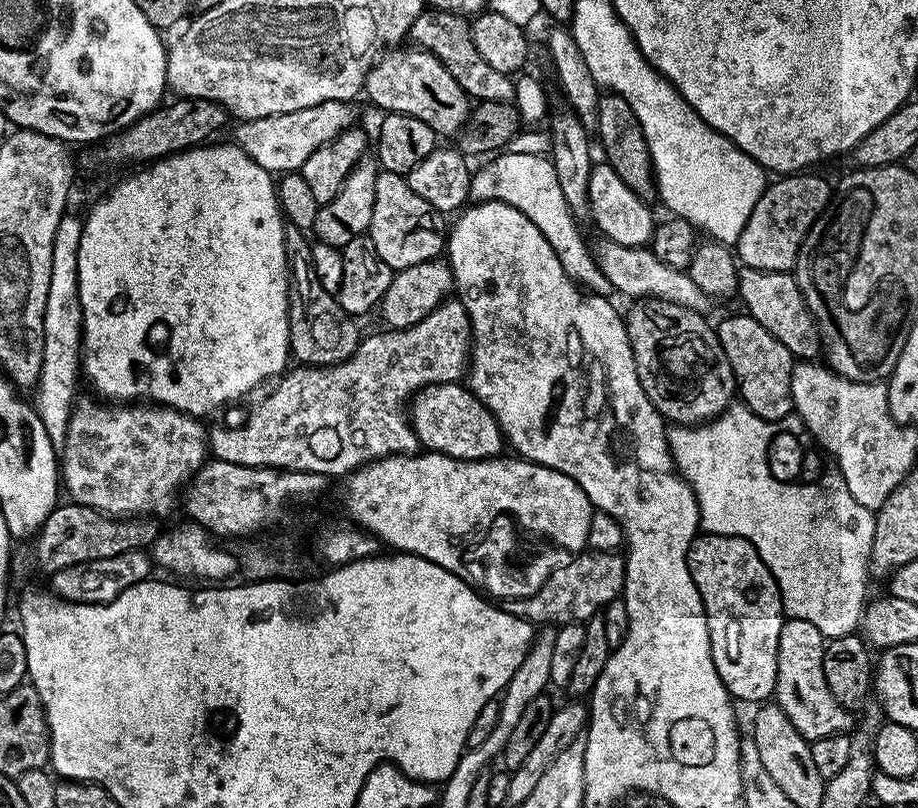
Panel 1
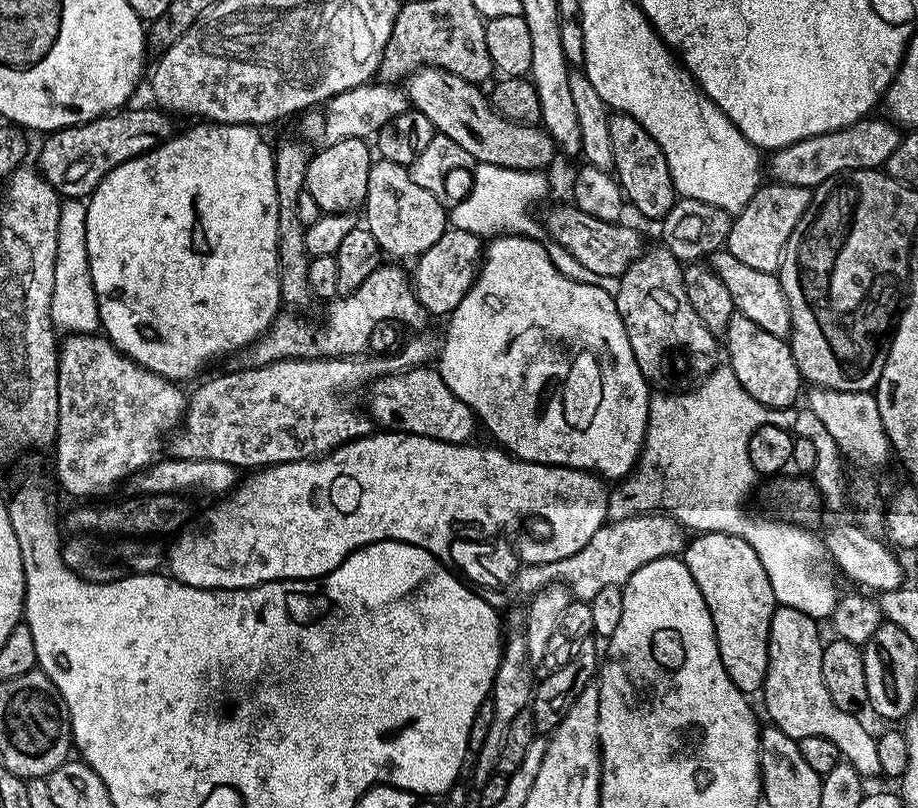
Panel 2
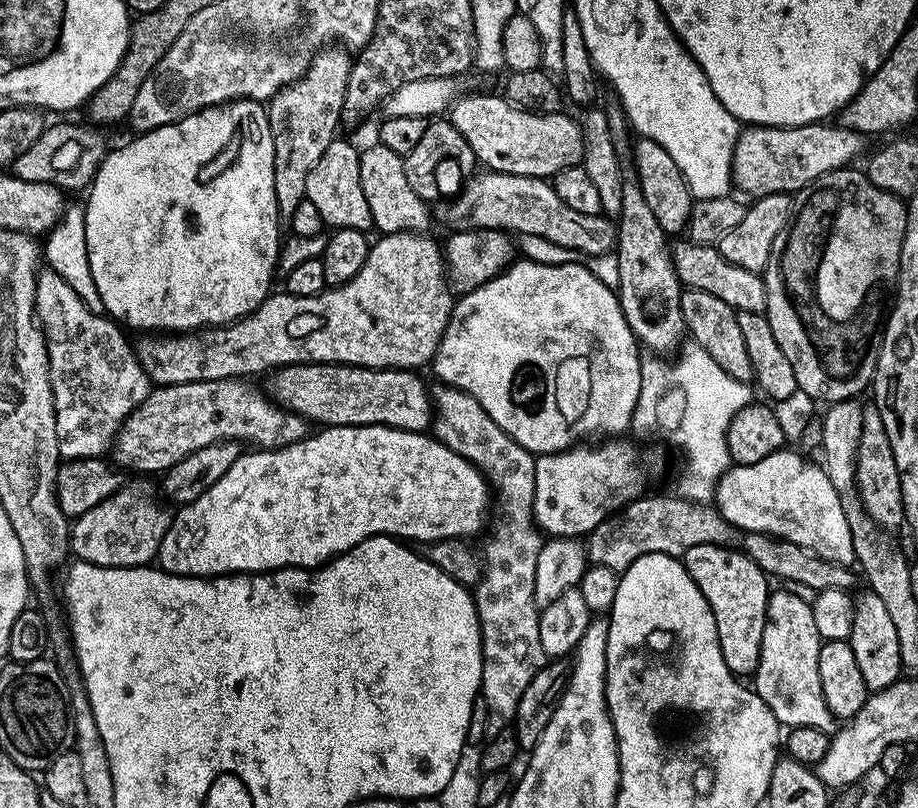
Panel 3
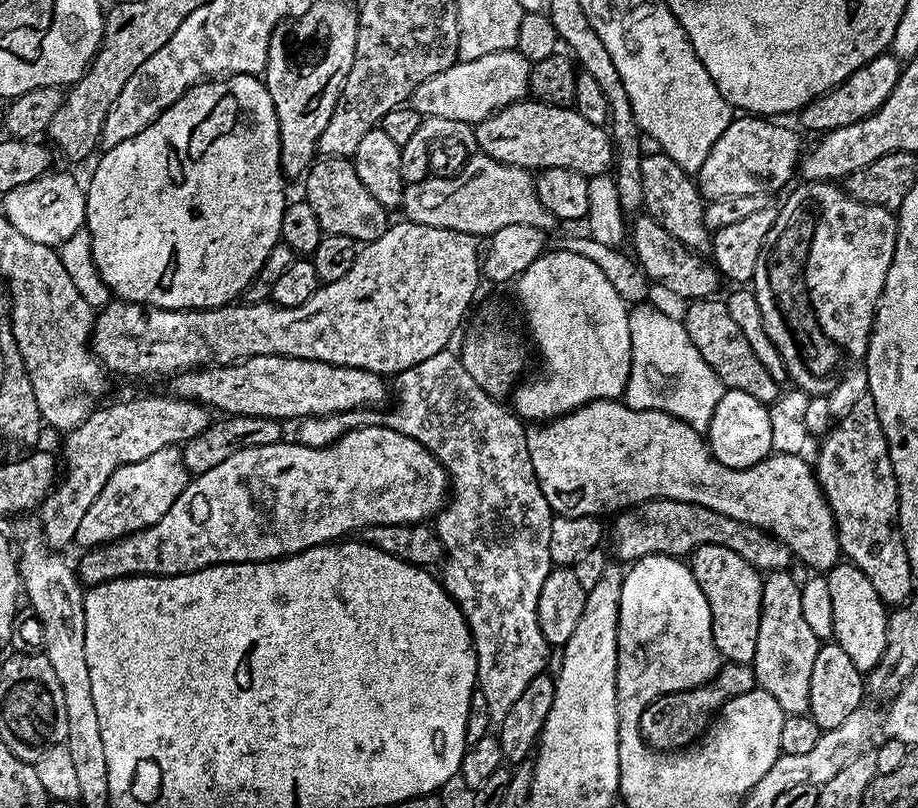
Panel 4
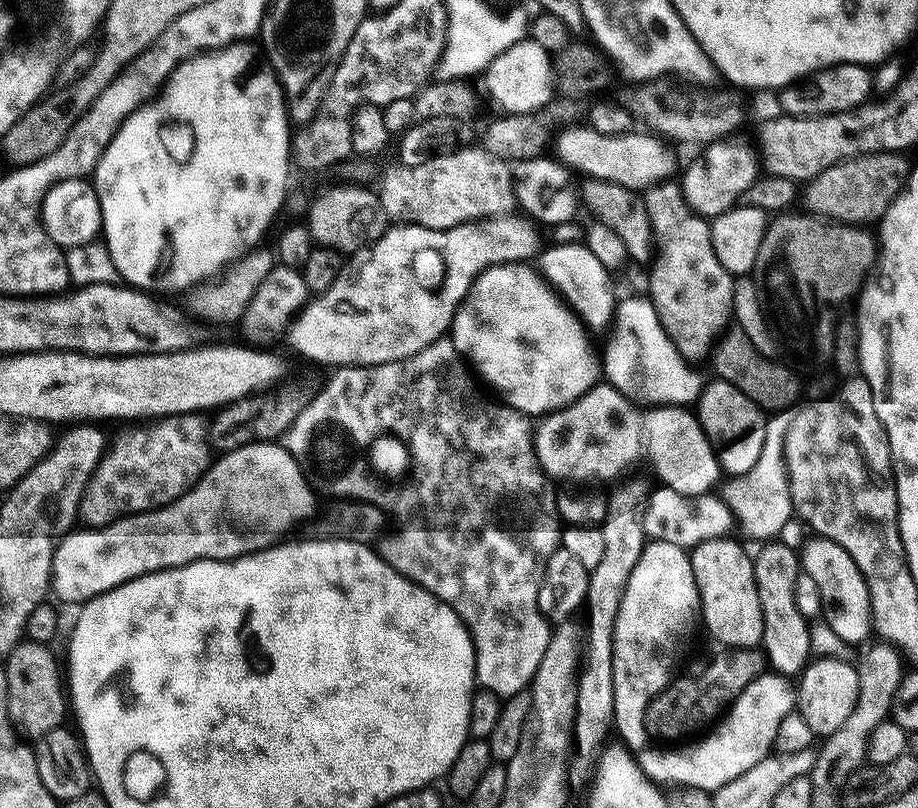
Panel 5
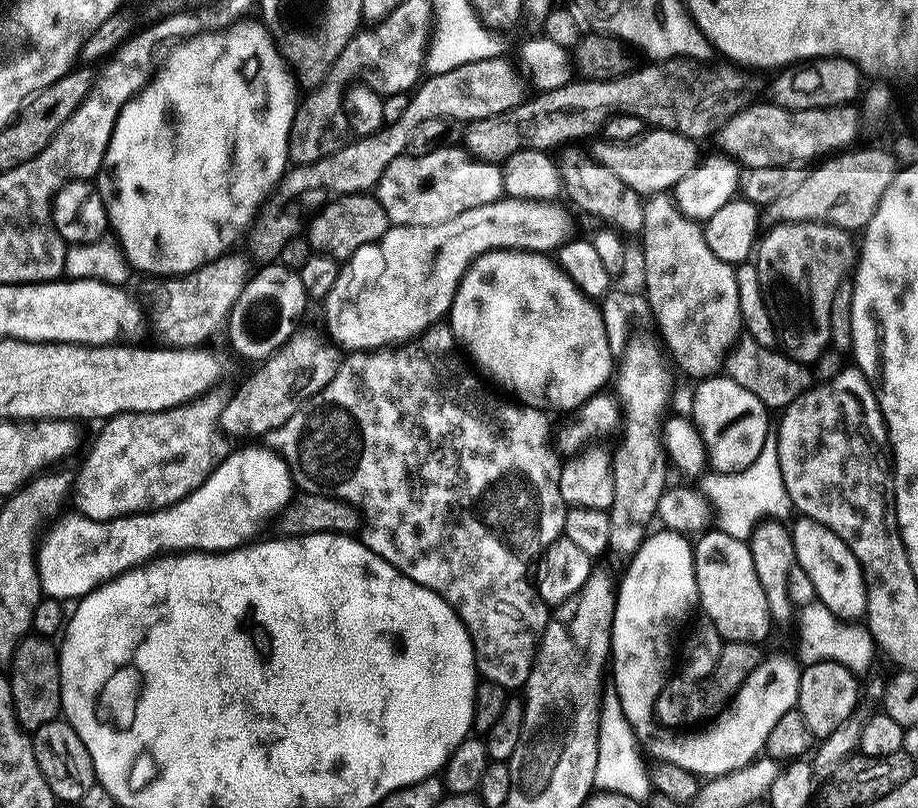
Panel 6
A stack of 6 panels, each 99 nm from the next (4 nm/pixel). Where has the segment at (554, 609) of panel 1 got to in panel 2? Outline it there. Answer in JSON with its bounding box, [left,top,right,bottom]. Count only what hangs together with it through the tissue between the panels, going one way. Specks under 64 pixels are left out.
[511,510,685,602]

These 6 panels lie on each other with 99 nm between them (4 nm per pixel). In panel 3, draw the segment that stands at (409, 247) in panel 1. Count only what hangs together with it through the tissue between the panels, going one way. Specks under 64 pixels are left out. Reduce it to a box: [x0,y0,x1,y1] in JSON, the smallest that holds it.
[360,142,429,234]

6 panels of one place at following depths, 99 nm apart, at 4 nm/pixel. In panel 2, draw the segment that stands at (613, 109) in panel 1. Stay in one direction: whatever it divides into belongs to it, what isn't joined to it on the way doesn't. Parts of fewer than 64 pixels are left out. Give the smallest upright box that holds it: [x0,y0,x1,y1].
[609,111,678,222]

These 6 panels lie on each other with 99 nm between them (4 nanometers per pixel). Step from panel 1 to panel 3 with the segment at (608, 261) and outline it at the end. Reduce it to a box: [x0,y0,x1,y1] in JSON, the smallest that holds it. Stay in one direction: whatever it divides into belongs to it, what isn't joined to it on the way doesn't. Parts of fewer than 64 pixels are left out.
[448,170,618,258]

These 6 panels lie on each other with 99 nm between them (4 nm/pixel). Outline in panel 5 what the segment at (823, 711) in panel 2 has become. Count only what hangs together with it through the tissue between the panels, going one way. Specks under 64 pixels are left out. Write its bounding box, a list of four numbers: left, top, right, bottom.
[752,542,812,678]

